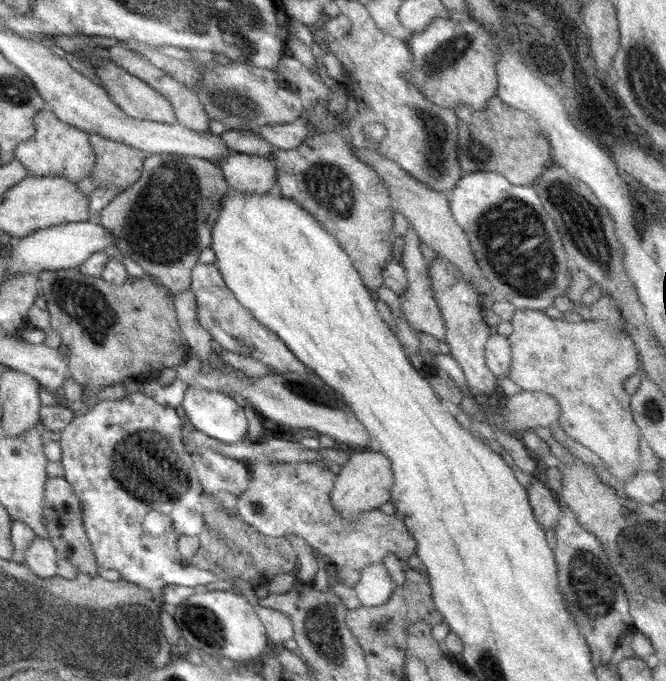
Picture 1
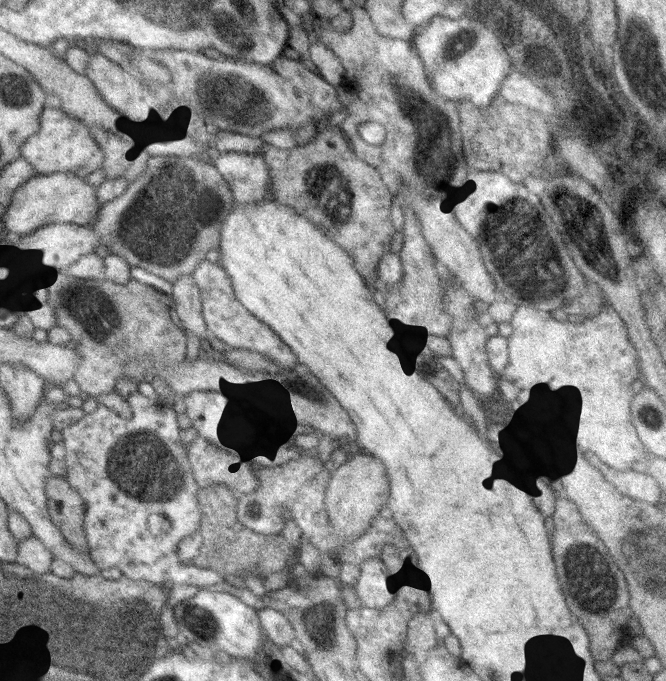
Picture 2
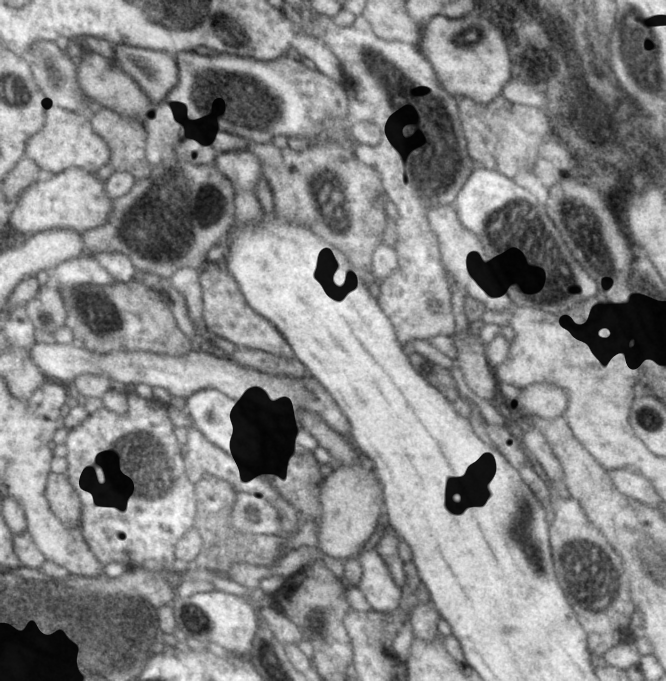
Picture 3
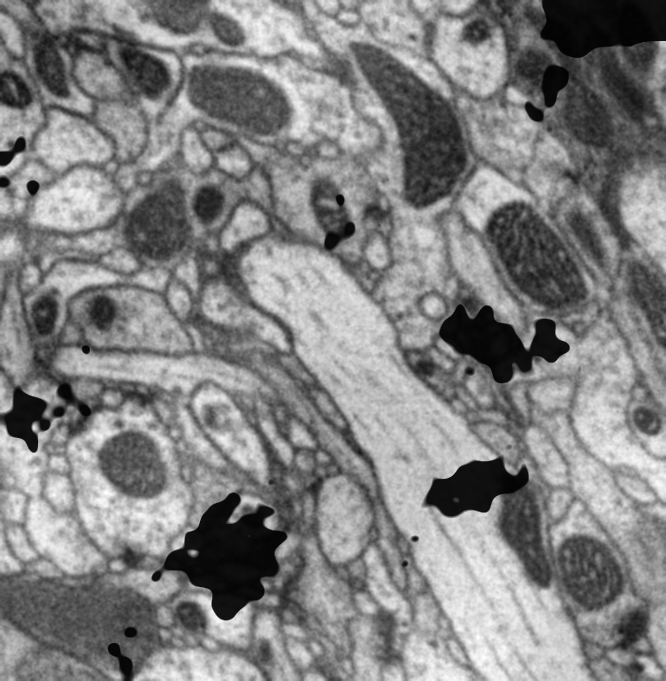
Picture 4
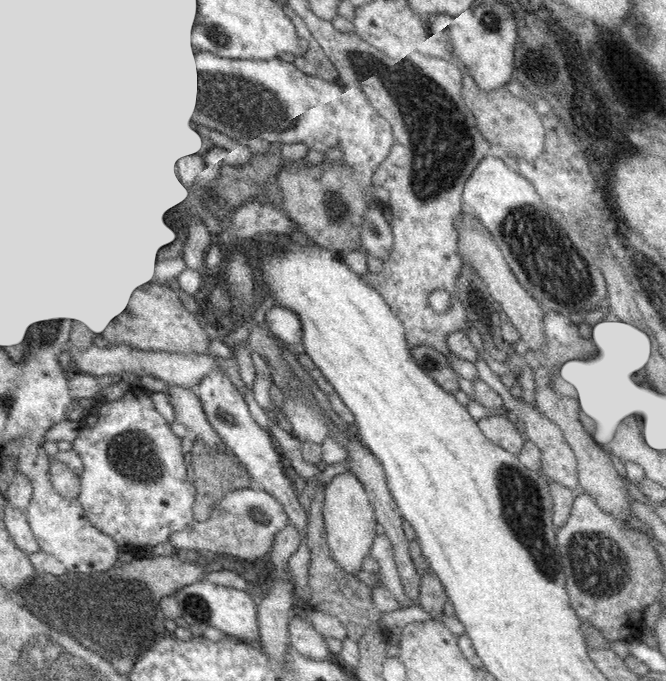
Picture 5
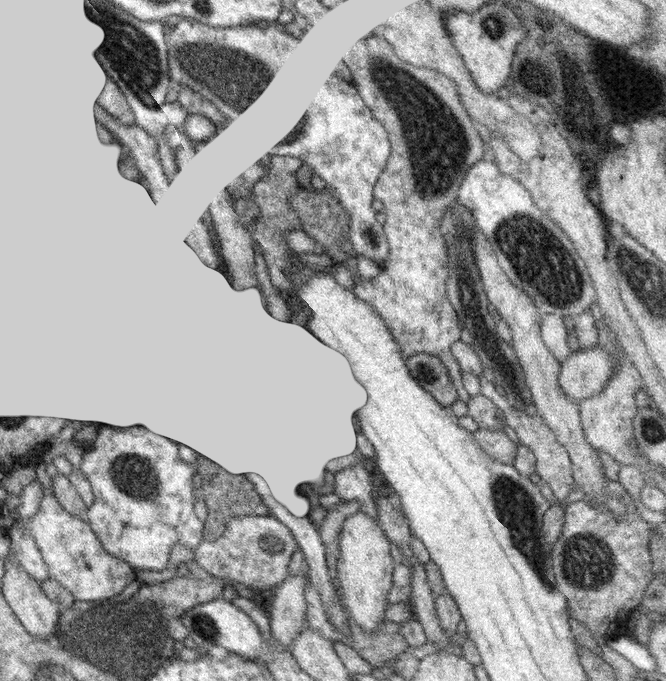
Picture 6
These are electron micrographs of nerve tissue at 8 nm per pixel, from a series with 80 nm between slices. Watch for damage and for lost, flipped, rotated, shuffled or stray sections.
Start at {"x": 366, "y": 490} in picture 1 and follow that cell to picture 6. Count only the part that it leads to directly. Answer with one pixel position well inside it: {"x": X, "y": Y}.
{"x": 366, "y": 568}

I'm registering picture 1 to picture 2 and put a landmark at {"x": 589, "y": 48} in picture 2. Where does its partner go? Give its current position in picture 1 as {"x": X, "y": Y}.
{"x": 589, "y": 48}

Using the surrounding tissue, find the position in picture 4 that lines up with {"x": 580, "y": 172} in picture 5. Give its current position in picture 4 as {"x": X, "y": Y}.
{"x": 573, "y": 177}

